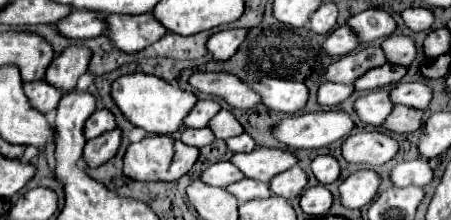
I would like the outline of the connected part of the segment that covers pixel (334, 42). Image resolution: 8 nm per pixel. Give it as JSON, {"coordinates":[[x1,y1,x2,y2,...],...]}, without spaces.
{"coordinates":[[338,26,328,40,324,42,324,52,330,56,346,56,350,52,354,52,358,48,358,38,354,36,354,32,350,32,350,26]]}

